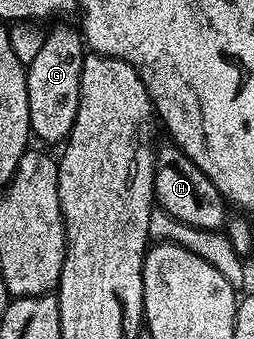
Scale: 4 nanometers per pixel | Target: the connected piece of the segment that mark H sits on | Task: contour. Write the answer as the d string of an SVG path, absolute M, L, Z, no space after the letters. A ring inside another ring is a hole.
M166 144L157 150L153 193L158 207L191 228L220 231L226 225L227 203L224 196L178 146Z

